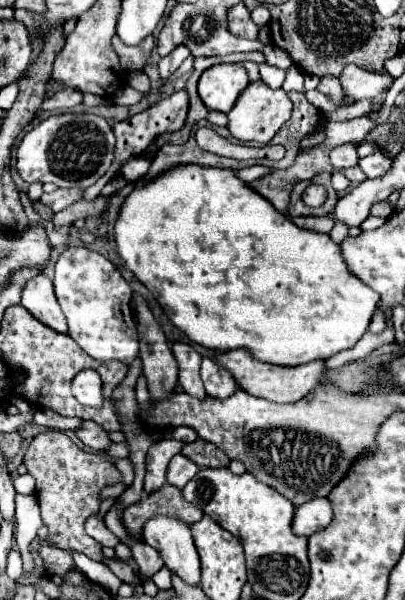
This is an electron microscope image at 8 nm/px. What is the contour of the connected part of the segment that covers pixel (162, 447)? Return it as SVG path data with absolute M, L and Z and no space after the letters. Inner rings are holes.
M161 440L149 448L147 458L145 458L145 464L147 464L145 494L151 494L165 484L169 460L177 452L181 452L181 448L183 448L183 442L179 442L179 440Z

